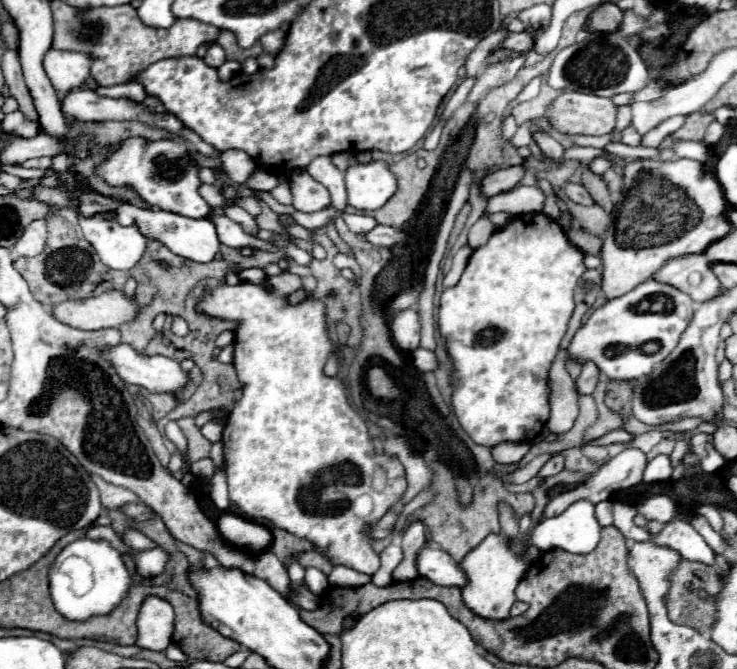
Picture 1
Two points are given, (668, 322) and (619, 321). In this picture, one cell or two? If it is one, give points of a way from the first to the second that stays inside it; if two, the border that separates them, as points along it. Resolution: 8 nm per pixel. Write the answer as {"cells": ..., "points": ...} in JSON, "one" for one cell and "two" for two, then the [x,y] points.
{"cells":"one","points":[[643,324]]}

